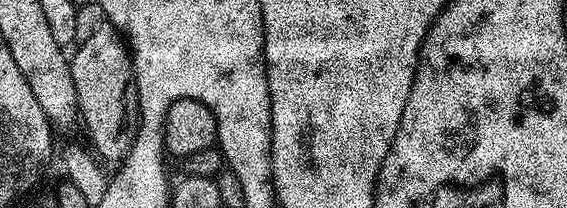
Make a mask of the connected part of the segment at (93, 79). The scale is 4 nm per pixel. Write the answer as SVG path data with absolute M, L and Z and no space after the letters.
M106 23L98 25L96 31L87 40L80 42L76 49L77 54L72 54L69 66L75 79L77 107L83 121L85 117L89 137L97 148L96 156L102 162L124 162L133 146L139 124L137 77L133 73L129 46L117 28Z

